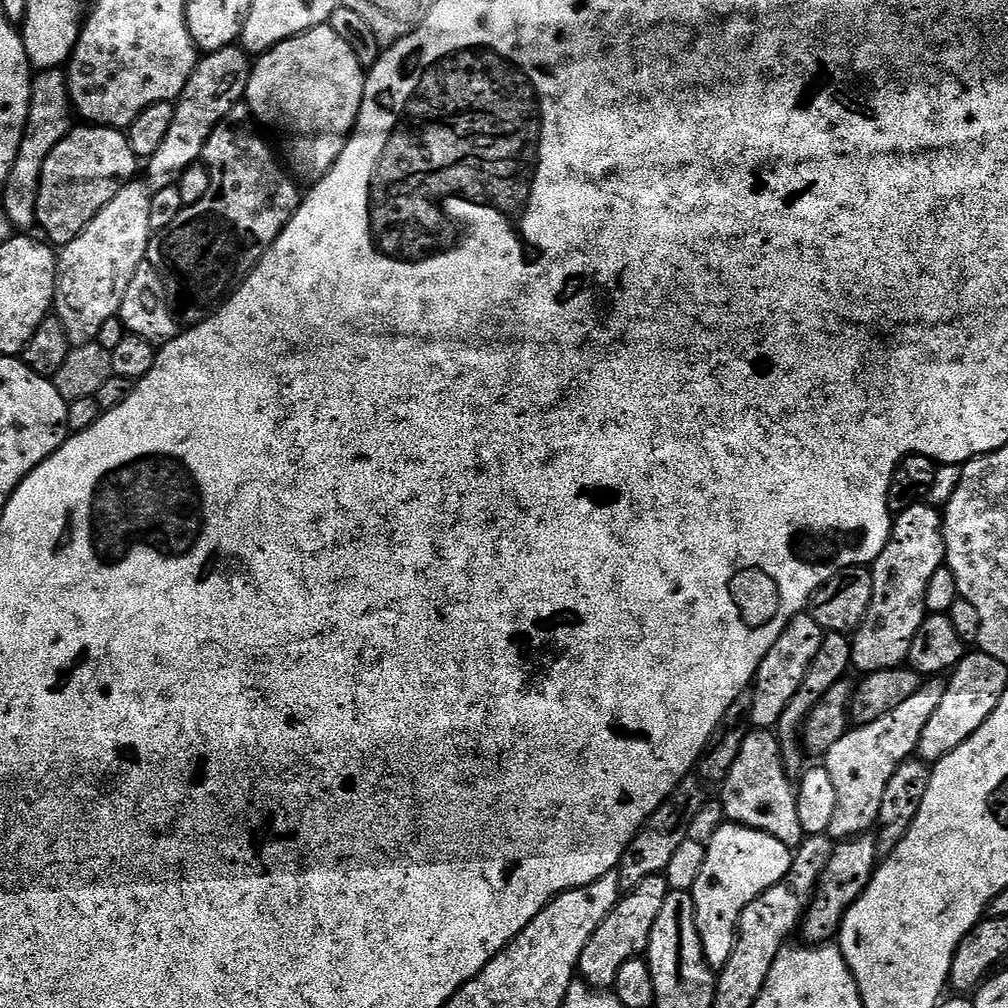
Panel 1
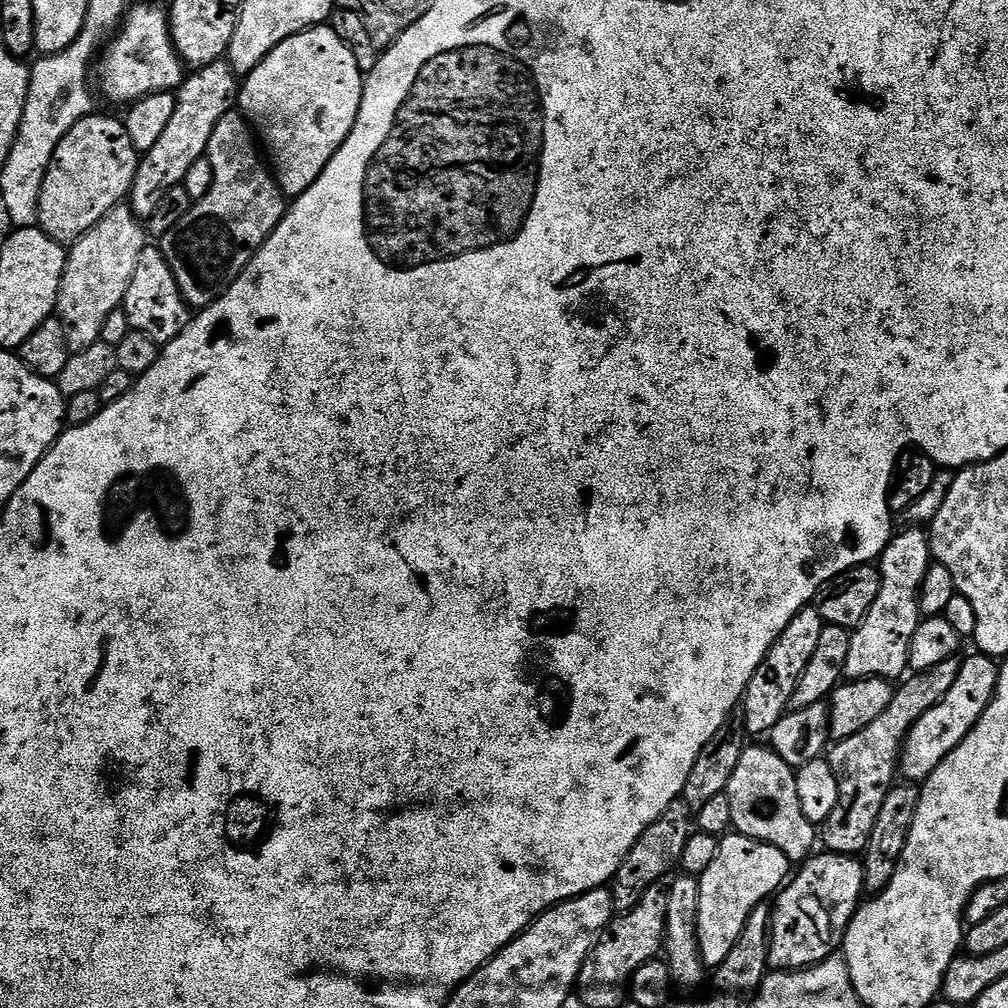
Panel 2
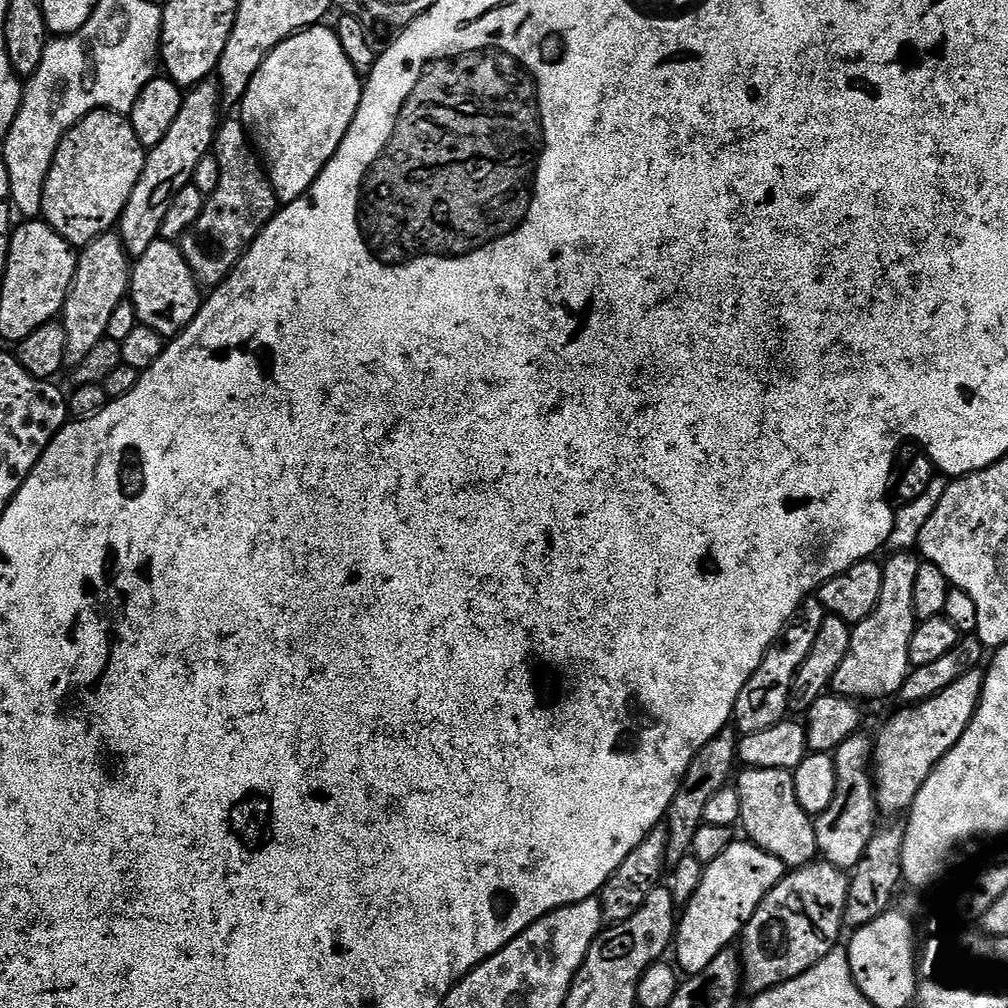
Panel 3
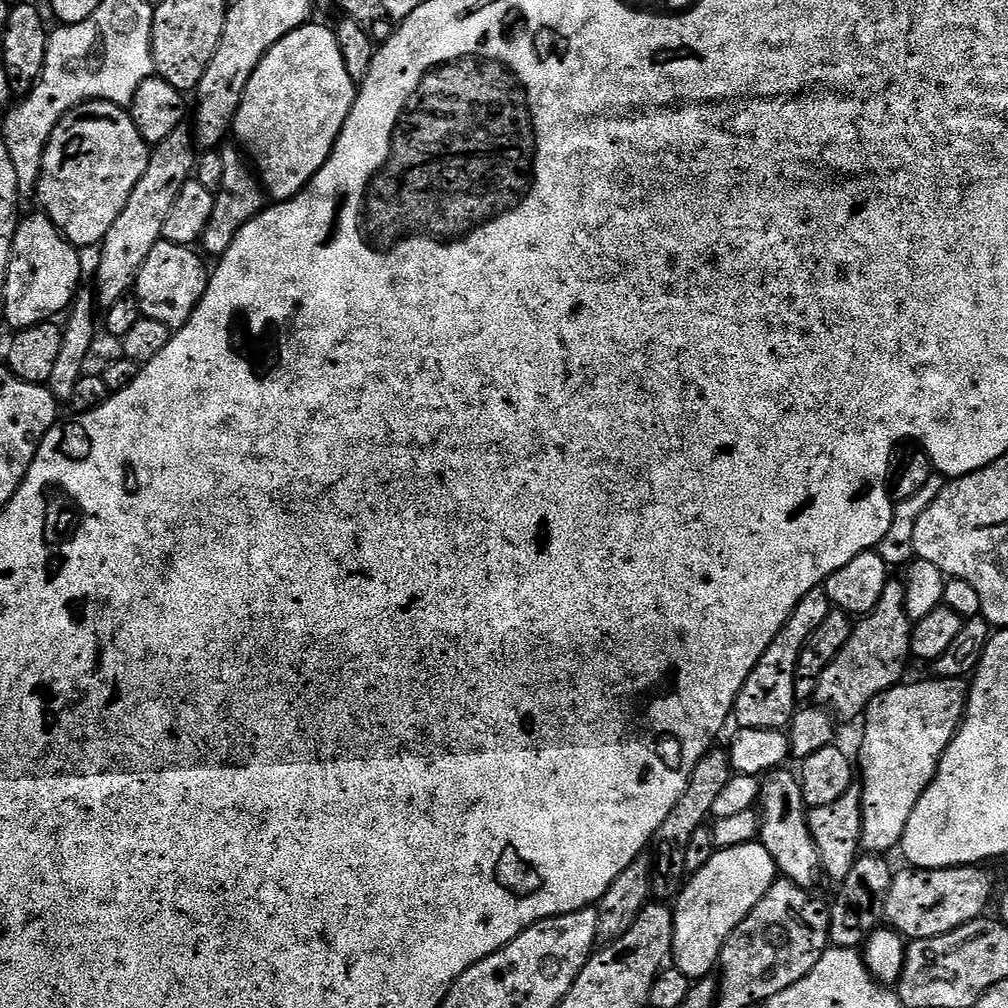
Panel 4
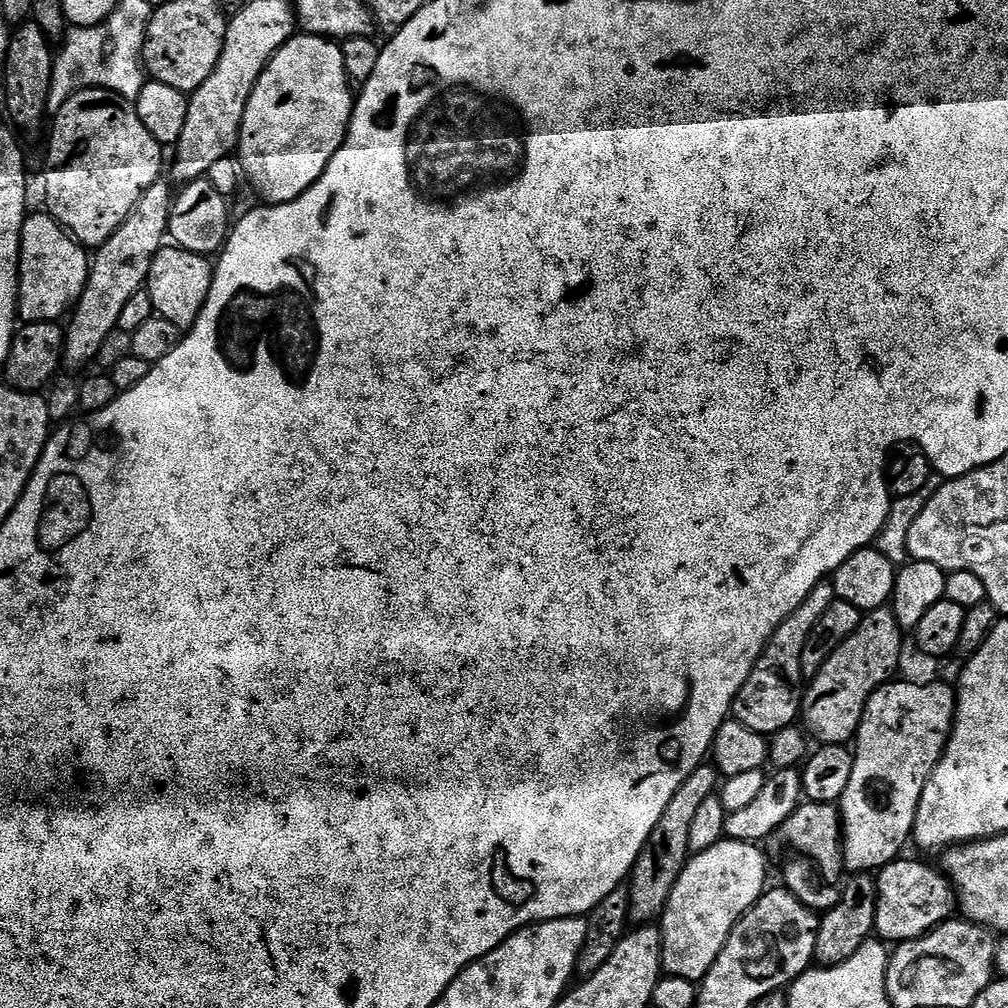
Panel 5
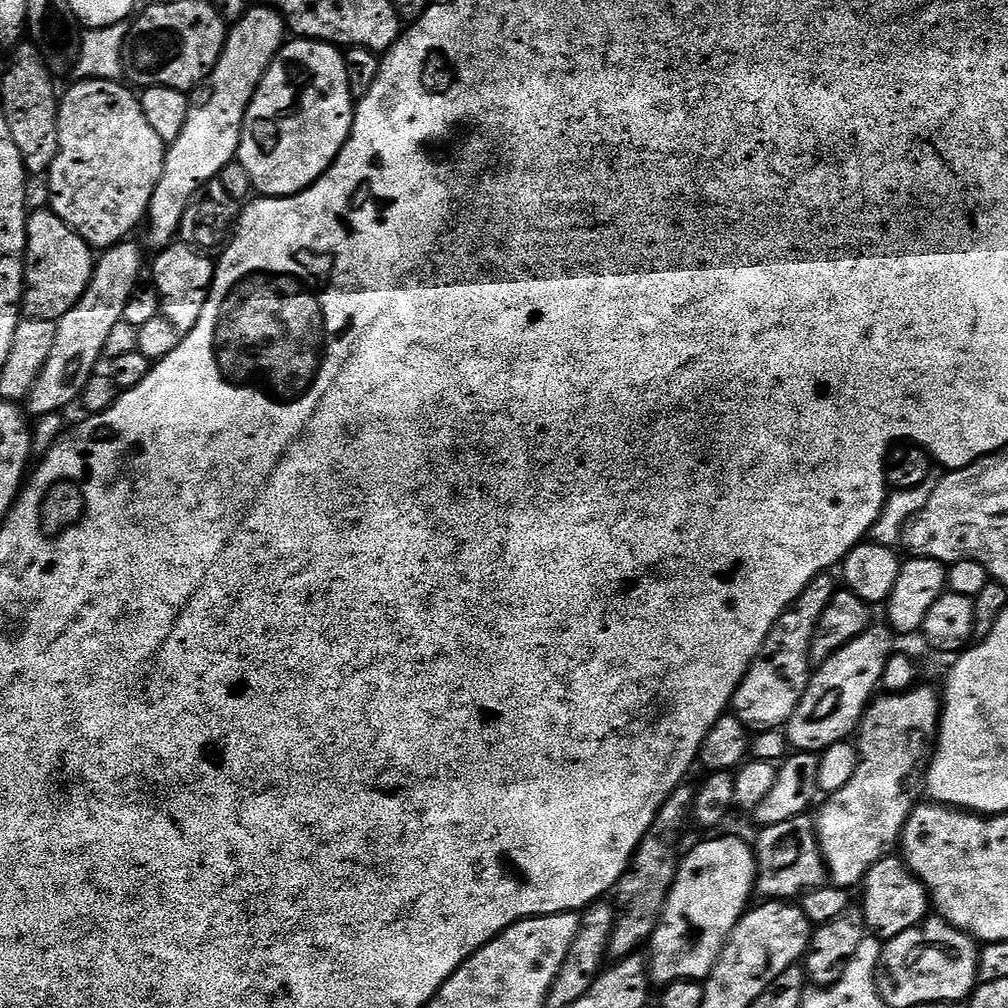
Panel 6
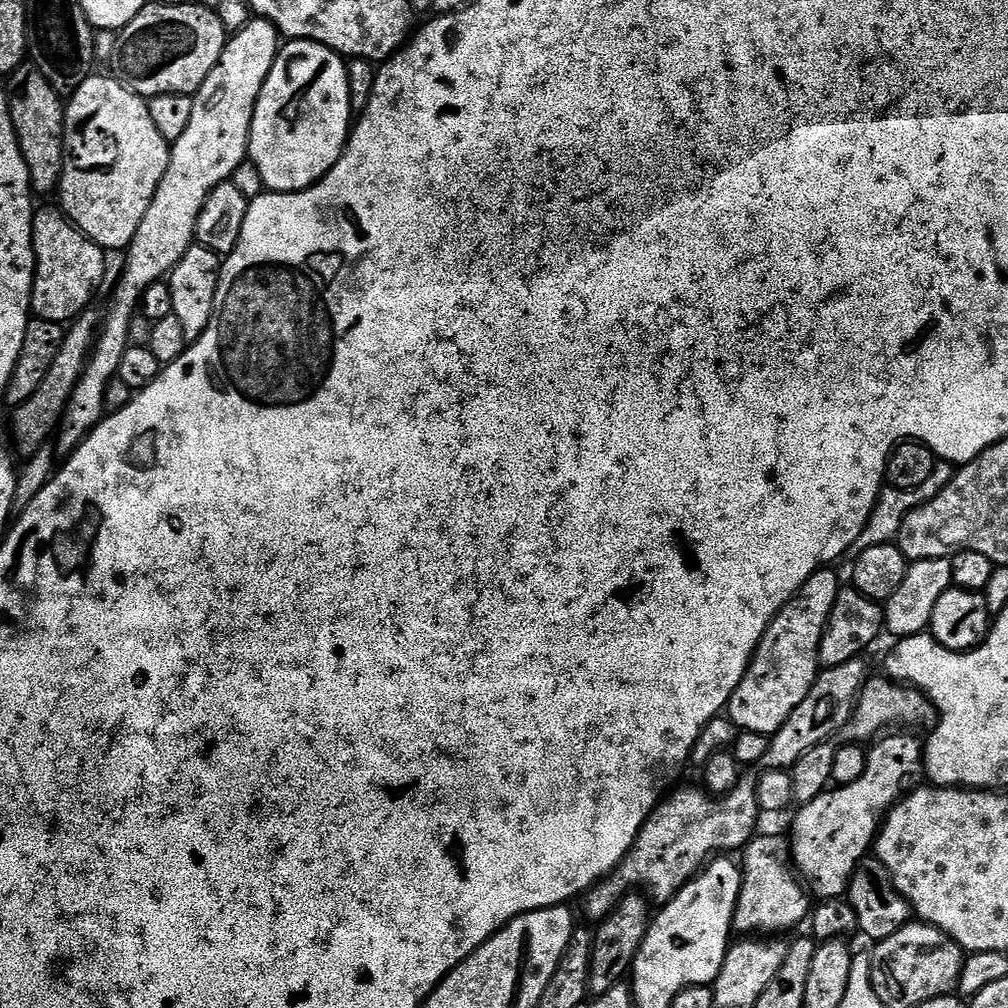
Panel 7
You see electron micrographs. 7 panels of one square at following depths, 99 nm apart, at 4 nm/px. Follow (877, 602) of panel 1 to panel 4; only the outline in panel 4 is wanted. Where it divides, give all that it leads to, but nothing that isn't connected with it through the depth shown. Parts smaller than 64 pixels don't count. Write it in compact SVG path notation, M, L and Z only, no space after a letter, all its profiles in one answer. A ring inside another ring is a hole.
M889 579L882 598L878 598L878 606L853 627L850 642L842 646L838 658L826 666L816 681L815 703L831 712L837 721L863 717L875 696L905 679L904 667L912 651L912 625L904 609L903 583Z

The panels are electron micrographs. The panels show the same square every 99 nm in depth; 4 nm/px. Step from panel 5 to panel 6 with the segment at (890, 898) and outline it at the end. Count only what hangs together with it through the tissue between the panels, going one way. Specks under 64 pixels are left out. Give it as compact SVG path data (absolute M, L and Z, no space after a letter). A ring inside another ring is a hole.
M889 854L880 860L865 874L862 881L864 888L864 909L862 915L871 935L881 942L898 938L911 928L924 923L930 912L930 893L912 871L904 864L899 855Z

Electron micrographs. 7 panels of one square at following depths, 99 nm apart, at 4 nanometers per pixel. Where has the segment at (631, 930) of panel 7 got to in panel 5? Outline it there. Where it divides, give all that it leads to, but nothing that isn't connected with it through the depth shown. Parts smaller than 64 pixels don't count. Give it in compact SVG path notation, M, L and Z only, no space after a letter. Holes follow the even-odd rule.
M705 762L696 768L678 786L674 798L670 798L670 806L658 818L658 826L650 834L646 846L640 851L636 859L636 865L630 873L630 883L627 885L630 898L629 917L636 922L652 922L655 918L663 917L664 907L668 904L670 894L682 874L682 870L688 865L690 853L690 821L694 813L710 798L718 788L718 773L711 763Z

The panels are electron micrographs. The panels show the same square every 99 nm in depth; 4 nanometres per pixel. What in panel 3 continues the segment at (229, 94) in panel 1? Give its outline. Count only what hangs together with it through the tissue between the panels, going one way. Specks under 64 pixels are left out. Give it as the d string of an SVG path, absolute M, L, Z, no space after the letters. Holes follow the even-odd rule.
M209 78L187 89L182 110L178 110L178 118L174 118L166 138L162 138L158 146L147 149L142 178L138 178L138 186L134 186L134 194L130 194L130 202L126 202L126 210L120 215L118 225L120 241L129 257L146 254L146 250L160 239L162 218L166 218L174 194L191 184L194 166L213 151L218 127L216 107L221 107L221 104L220 85L215 79Z

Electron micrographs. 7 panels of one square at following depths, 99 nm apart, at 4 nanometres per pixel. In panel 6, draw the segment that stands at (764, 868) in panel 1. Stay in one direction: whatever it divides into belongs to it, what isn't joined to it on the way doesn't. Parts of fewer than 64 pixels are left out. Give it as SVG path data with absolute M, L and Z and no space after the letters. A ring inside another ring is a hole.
M720 836L717 840L704 840L696 844L688 853L683 853L676 869L676 880L668 892L668 901L660 924L650 941L650 980L653 985L667 986L679 980L703 981L716 965L720 951L734 926L740 921L756 886L756 857L751 843L739 840L736 836Z

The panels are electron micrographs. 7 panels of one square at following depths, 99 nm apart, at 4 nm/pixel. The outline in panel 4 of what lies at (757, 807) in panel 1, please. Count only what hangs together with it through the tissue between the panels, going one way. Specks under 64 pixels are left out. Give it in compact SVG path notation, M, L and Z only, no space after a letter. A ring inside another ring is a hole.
M773 770L767 773L760 786L758 801L758 819L760 821L759 843L764 845L770 858L774 858L777 873L783 879L797 884L799 888L820 890L826 884L824 863L818 846L808 829L808 812L802 798L799 779L785 770Z

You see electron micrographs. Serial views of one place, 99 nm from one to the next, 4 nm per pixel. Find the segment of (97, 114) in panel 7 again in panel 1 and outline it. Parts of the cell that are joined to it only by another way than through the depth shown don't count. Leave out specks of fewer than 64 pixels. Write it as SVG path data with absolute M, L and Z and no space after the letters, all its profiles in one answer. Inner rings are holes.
M97 124L73 127L68 135L50 150L36 203L36 223L53 245L63 246L92 221L94 214L118 194L118 190L137 175L138 157L130 150L127 135L119 128L99 128Z

